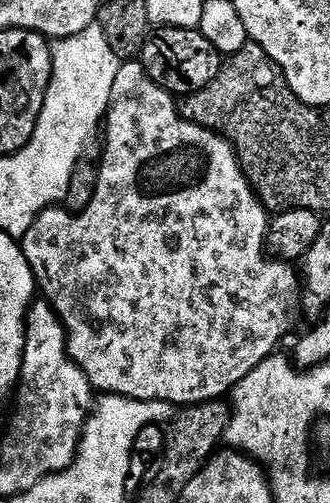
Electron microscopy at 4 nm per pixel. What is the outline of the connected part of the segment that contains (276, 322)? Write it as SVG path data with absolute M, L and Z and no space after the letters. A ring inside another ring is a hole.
M137 62L130 63L127 67L119 66L116 77L112 81L110 105L106 109L104 120L106 148L102 151L102 168L98 171L98 180L94 183L94 196L91 197L90 204L83 209L82 215L76 216L75 219L65 215L61 211L63 209L61 206L47 207L20 240L20 254L30 270L37 290L41 292L45 302L49 303L51 308L56 306L54 295L60 299L60 303L74 301L76 315L78 311L82 311L76 309L80 307L76 303L84 303L84 317L86 319L94 317L94 321L100 323L100 327L104 327L104 345L106 345L104 359L108 359L110 365L108 369L104 369L104 381L106 381L104 390L102 390L102 383L96 385L96 381L92 381L92 375L87 375L88 369L84 369L84 365L76 361L76 357L68 357L70 362L82 372L87 384L95 392L106 397L121 397L123 400L139 399L142 403L175 403L178 409L185 409L229 396L238 382L243 381L248 373L279 350L278 342L289 333L290 326L298 315L298 309L300 311L300 279L298 275L294 276L294 267L289 262L269 263L266 260L268 255L264 250L264 244L267 242L268 212L252 194L250 184L246 182L246 176L238 166L237 158L231 163L210 163L207 151L201 146L198 148L195 140L188 137L184 141L184 163L168 163L168 159L172 157L168 157L166 153L176 149L174 139L179 134L172 135L172 129L177 129L180 123L180 115L178 119L173 102L175 103L175 100L161 90L158 84L150 82ZM44 275L50 275L48 287L54 287L54 295L46 287Z

